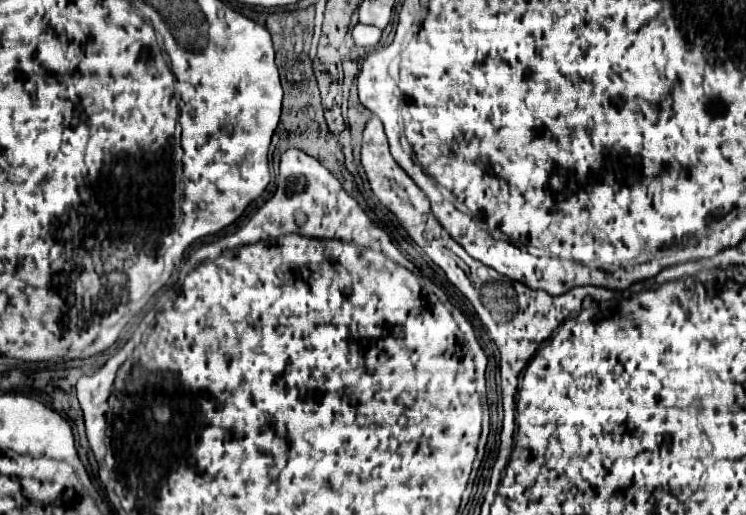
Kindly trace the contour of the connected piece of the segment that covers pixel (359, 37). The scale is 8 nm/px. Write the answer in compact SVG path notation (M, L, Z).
M358 23L352 31L352 37L354 37L354 43L358 47L374 47L378 41L380 41L380 35L382 31L378 27L372 27L372 25L362 25Z

